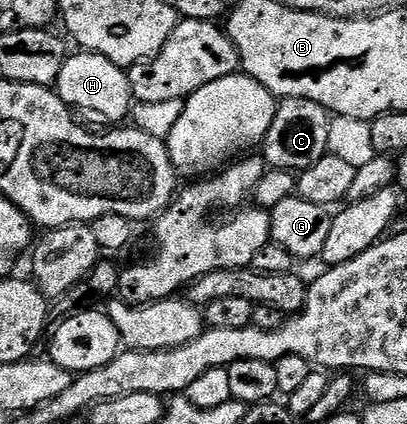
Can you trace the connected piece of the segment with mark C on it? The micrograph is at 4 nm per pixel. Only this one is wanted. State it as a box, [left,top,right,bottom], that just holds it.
[261,98,332,172]

